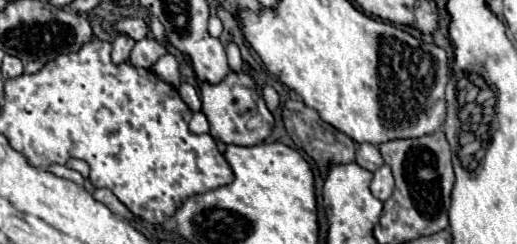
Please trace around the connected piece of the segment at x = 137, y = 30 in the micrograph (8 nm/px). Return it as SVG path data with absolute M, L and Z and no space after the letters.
M121 19L115 23L115 29L119 33L125 33L129 37L133 37L135 41L139 39L145 39L149 35L149 23L145 19Z

